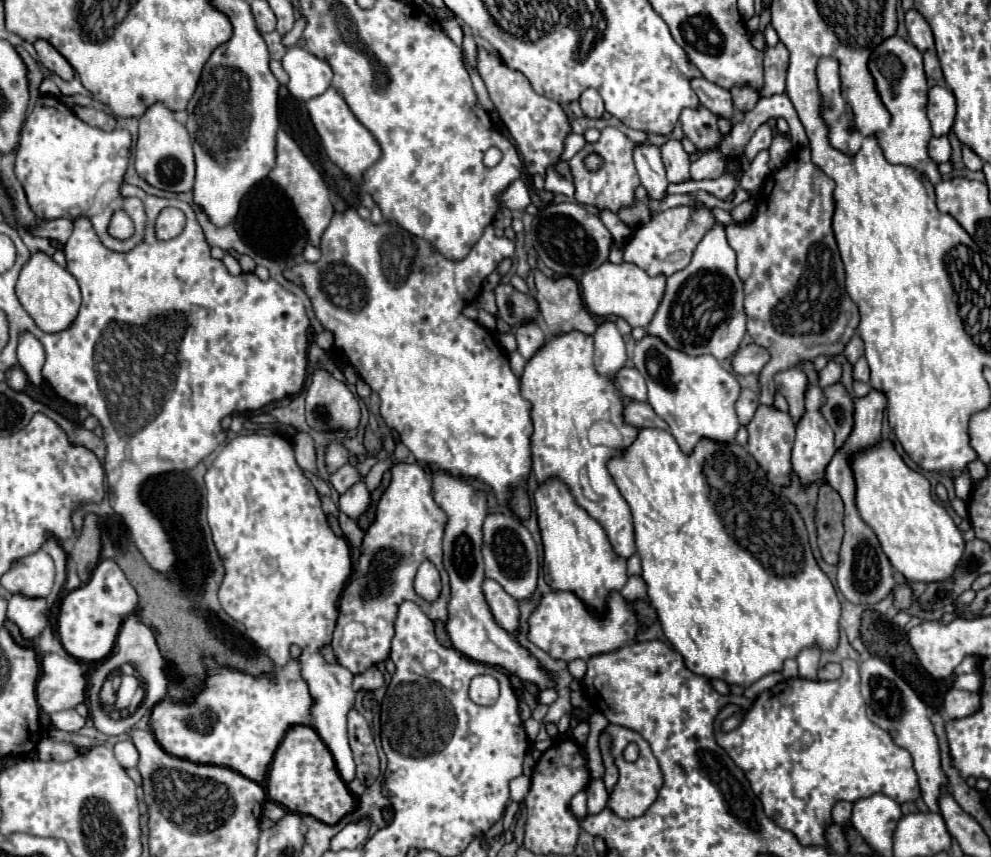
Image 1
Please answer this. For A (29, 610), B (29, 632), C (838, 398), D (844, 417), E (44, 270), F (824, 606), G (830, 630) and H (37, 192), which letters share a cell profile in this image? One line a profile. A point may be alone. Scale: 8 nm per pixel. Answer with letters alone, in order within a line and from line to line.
A B
C D
E
F G
H

